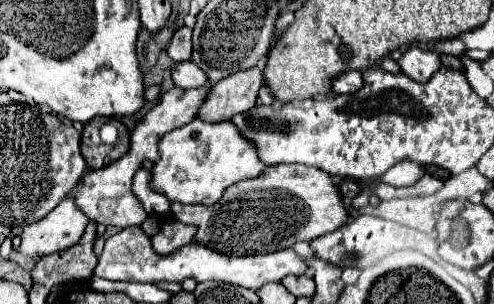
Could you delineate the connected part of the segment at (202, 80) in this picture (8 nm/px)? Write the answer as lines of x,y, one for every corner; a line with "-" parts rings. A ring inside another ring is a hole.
178,62
172,68
172,80
178,88
202,88
208,84
208,76
194,62

